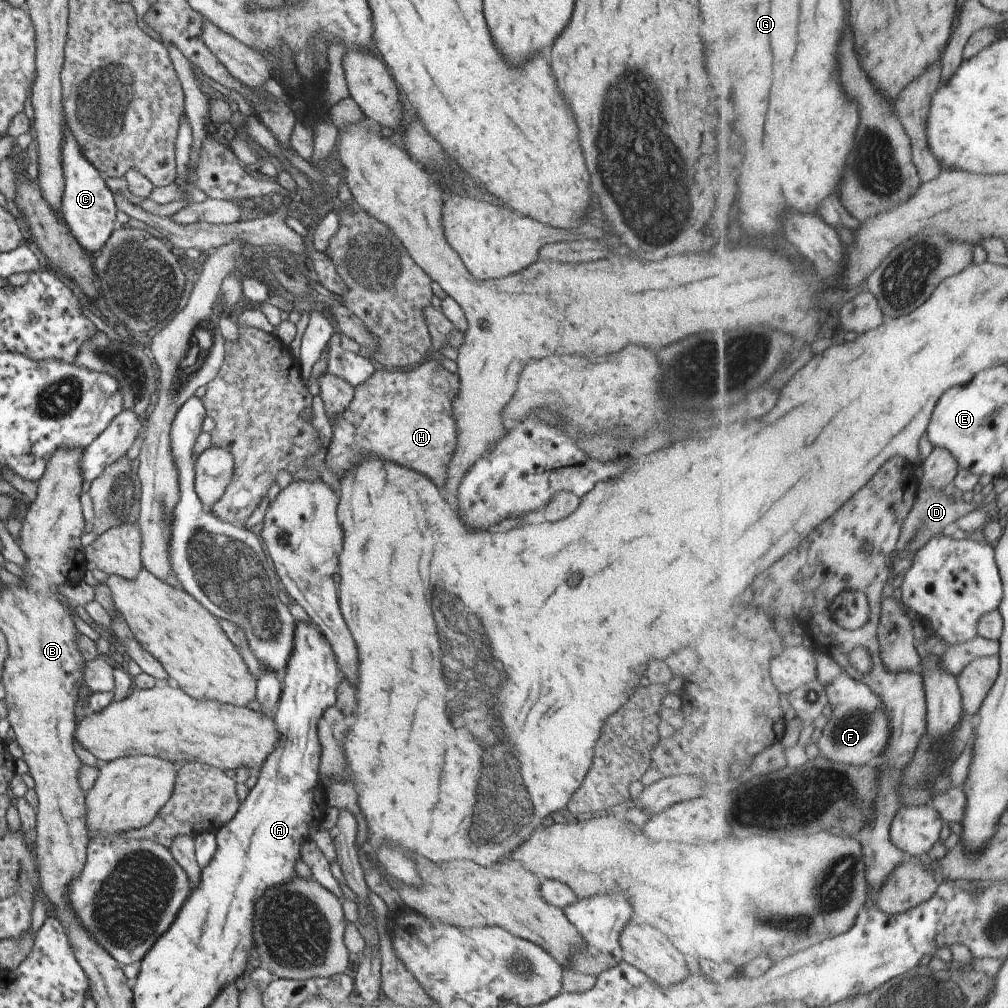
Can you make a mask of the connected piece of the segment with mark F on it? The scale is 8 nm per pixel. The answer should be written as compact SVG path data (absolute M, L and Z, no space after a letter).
M817 649L816 657L818 679L825 685L832 710L830 719L817 742L820 754L833 762L856 767L875 764L882 760L892 740L892 726L881 695L873 692L868 684L856 681L824 649Z

